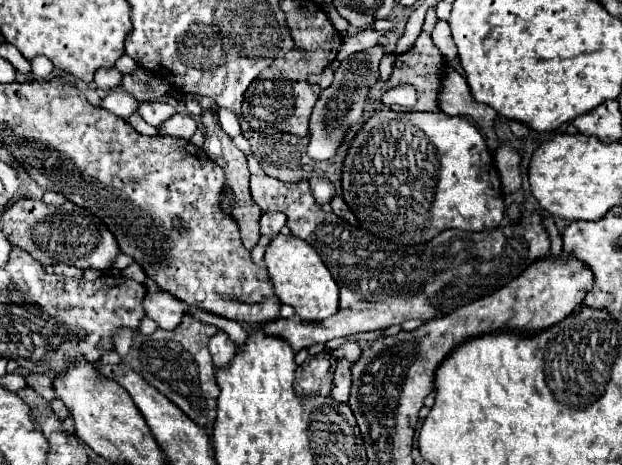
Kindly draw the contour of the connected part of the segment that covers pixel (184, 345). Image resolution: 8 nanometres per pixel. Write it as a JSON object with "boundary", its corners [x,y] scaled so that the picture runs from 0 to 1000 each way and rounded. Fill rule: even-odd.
{"boundary":[[[299,675],[293,697],[277,714],[254,705],[244,723],[228,723],[219,710],[190,710],[183,723],[183,744],[203,787],[209,787],[235,822],[251,830],[305,903],[312,903],[325,920],[334,920],[338,929],[344,916],[350,860],[344,783],[334,757],[334,731],[338,723],[344,723],[344,714],[350,714],[347,701],[328,697]]]}

